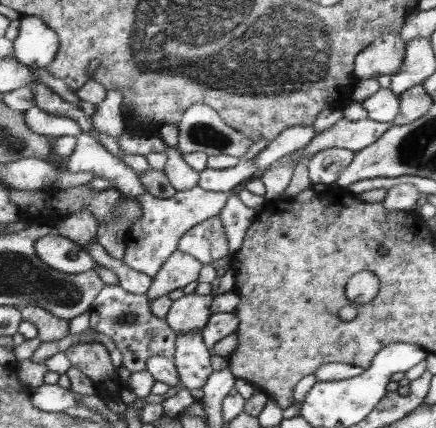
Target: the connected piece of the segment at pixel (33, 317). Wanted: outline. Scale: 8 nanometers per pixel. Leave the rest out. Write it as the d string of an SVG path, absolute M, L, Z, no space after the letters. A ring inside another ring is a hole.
M41 307L19 308L23 320L29 321L37 327L37 337L42 342L59 340L69 334L69 320L57 318L47 309Z

